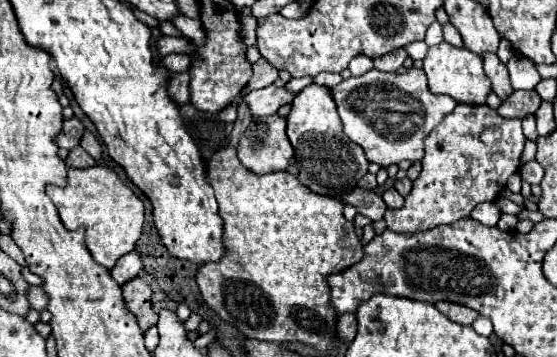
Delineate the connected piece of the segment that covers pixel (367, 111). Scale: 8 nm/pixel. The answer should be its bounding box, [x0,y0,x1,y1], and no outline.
[329,67,455,167]

